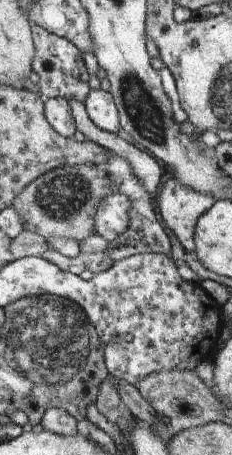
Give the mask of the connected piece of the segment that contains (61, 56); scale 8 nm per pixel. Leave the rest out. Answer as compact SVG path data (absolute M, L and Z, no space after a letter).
M35 25L32 33L35 34L36 45L36 57L32 69L40 77L40 82L37 84L40 87L41 95L46 99L78 99L84 102L91 88L88 84L88 71L80 49L65 37L50 33L40 25Z

